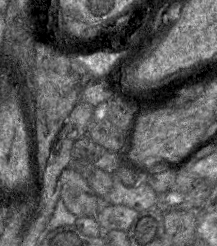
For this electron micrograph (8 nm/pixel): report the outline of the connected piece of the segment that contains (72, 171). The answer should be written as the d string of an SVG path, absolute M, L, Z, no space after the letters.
M65 168L60 174L57 185L59 198L73 215L96 216L102 206L102 200L79 171L75 168Z

